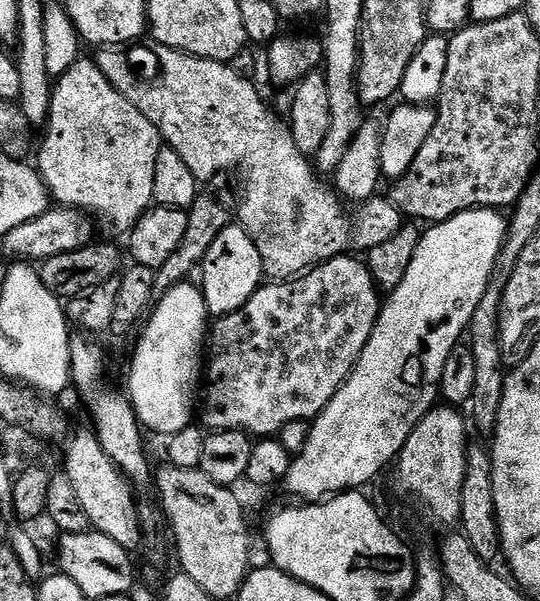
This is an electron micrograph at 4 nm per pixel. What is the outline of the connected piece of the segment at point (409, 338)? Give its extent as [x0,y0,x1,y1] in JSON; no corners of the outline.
[283,208,506,502]

